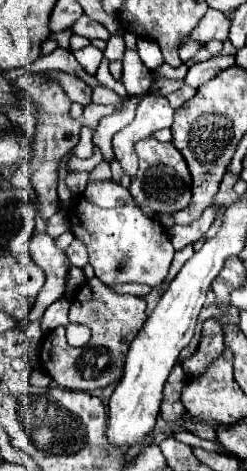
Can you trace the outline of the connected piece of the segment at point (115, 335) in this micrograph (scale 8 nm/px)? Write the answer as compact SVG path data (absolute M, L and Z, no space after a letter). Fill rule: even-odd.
M91 278L77 292L69 310L69 322L85 324L93 330L89 344L83 348L69 346L65 338L65 326L59 326L45 336L49 340L41 348L39 364L53 378L57 386L67 390L95 390L95 388L103 388L107 384L119 382L123 376L129 342L141 330L145 320L147 320L147 314L145 314L143 298L115 294L99 278Z

